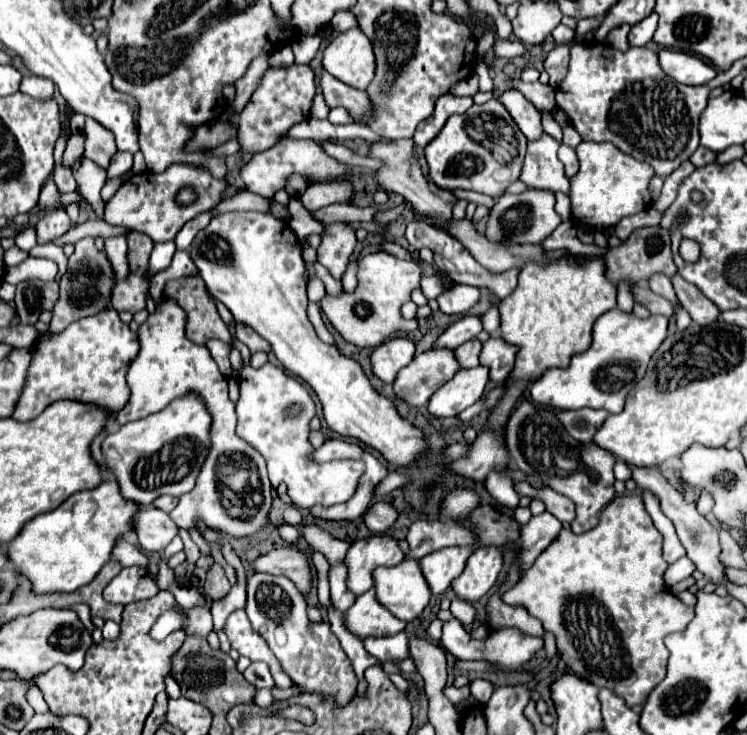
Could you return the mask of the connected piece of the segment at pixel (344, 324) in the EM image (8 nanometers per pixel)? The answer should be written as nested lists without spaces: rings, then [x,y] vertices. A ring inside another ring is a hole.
[[[376,250],[360,258],[358,286],[350,294],[324,296],[320,308],[334,326],[334,330],[350,344],[358,348],[376,348],[392,334],[410,334],[418,328],[416,322],[408,322],[400,316],[400,306],[410,300],[410,292],[420,286],[420,268],[412,262],[400,260],[390,252]]]

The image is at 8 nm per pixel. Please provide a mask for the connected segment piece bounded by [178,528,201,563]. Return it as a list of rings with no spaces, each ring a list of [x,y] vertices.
[[[180,528],[178,534],[184,543],[184,552],[187,556],[187,561],[190,563],[196,563],[201,554],[197,545],[191,539],[189,532],[183,528]]]

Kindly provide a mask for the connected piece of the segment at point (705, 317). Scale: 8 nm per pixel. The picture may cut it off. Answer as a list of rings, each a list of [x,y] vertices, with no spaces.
[[[676,274],[672,278],[672,284],[674,284],[676,296],[678,296],[682,308],[692,316],[694,322],[698,322],[700,326],[708,326],[710,322],[714,322],[720,316],[720,310],[696,286],[682,280],[680,274]]]

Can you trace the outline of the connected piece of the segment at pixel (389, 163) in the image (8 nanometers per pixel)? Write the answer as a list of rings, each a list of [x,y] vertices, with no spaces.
[[[382,140],[382,142],[378,142],[378,144],[372,144],[370,156],[382,158],[382,160],[386,162],[386,166],[376,174],[376,180],[378,180],[378,184],[380,184],[384,190],[396,192],[396,194],[404,196],[414,210],[426,212],[426,214],[430,214],[430,216],[432,216],[434,220],[438,220],[438,222],[446,222],[446,220],[452,218],[452,206],[454,206],[456,198],[454,198],[452,192],[436,188],[436,184],[428,182],[428,180],[422,176],[418,162],[412,160],[412,146],[414,146],[412,140]]]

